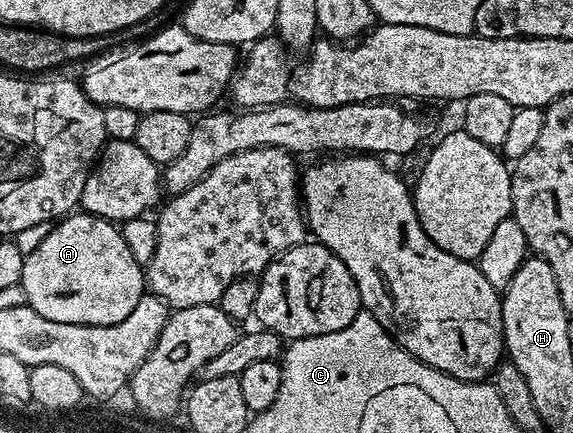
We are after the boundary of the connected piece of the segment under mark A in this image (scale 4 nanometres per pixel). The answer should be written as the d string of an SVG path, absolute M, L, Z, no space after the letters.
M84 212L70 213L54 226L57 227L25 256L23 276L19 284L28 306L39 312L39 316L47 316L47 320L59 320L59 324L106 326L127 320L135 304L139 304L141 295L146 293L147 278L135 256L131 256L131 248L127 248L120 229L108 218Z

